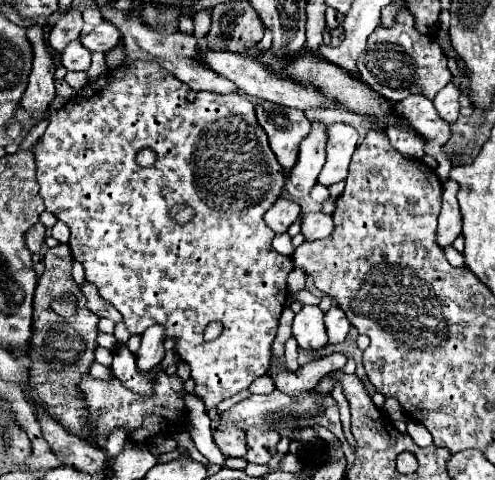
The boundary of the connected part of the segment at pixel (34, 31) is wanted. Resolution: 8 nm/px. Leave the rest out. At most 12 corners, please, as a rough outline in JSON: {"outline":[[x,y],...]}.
{"outline":[[44,26],[26,28],[32,72],[22,106],[36,120],[52,102],[56,62]]}

